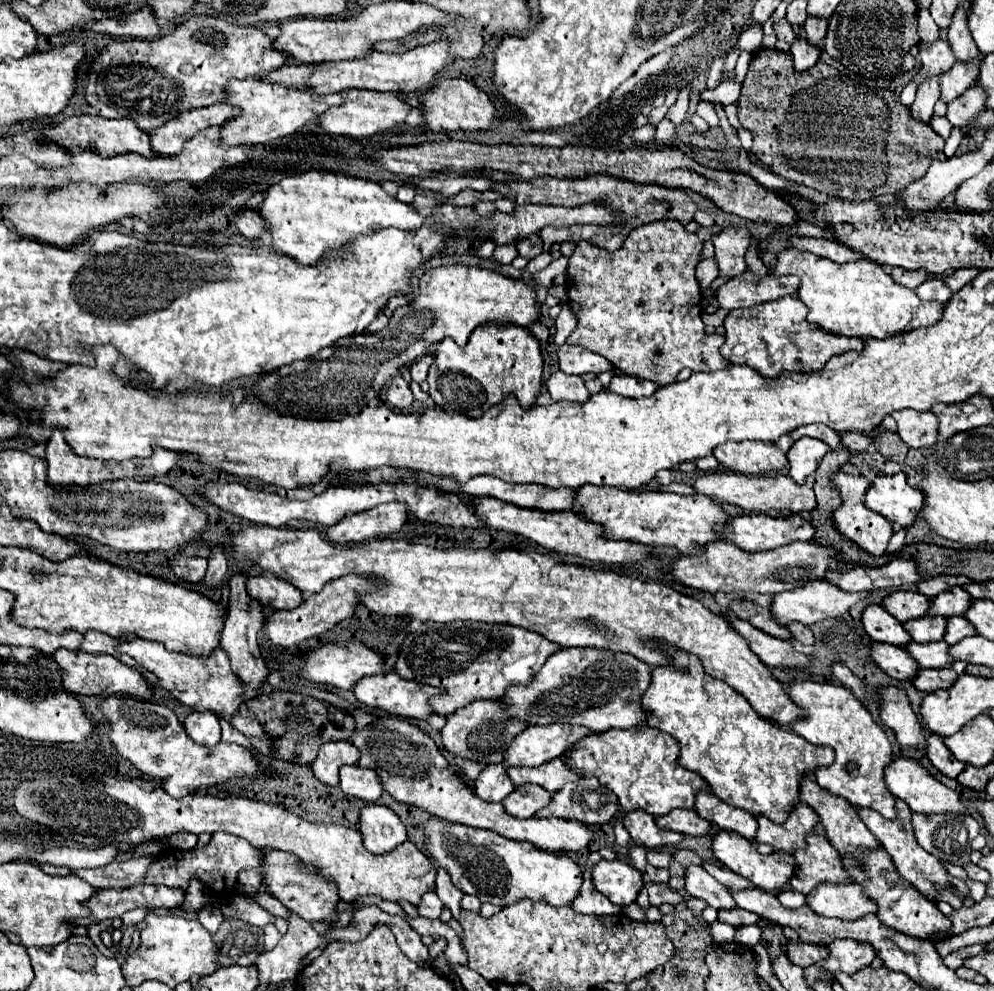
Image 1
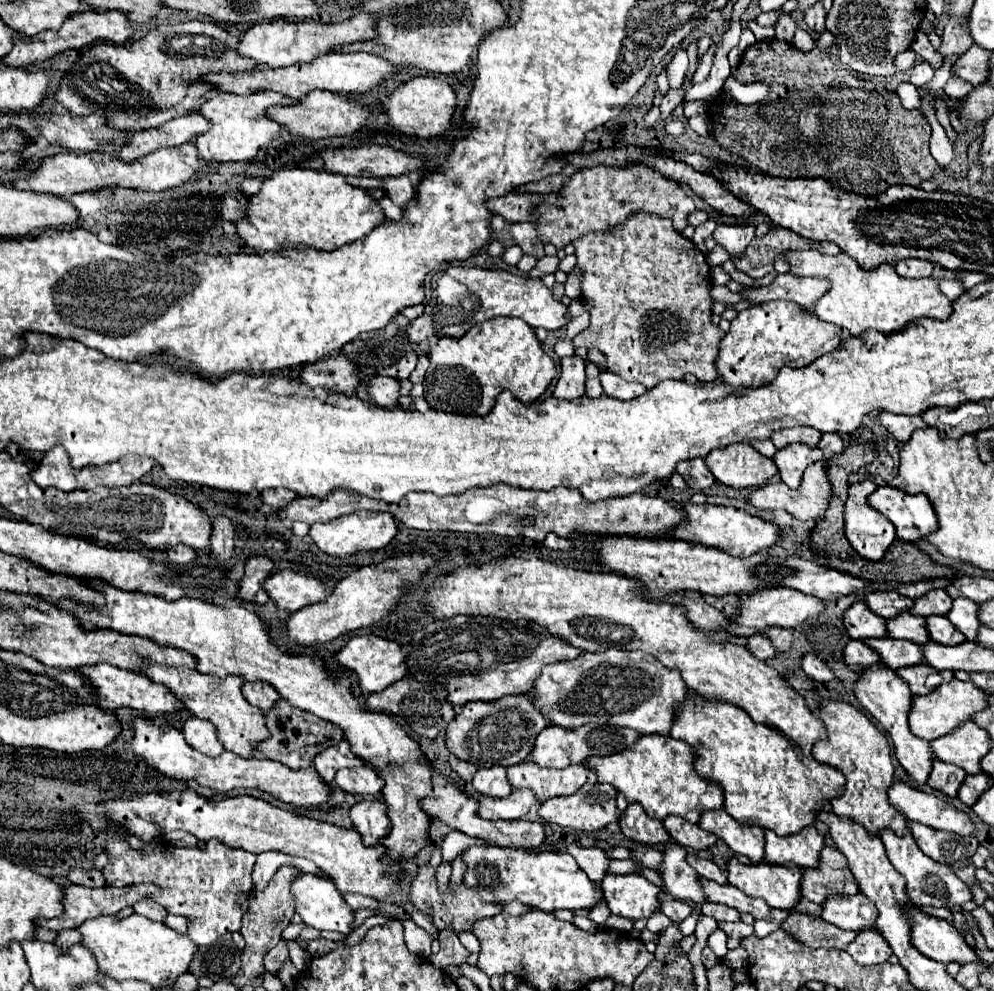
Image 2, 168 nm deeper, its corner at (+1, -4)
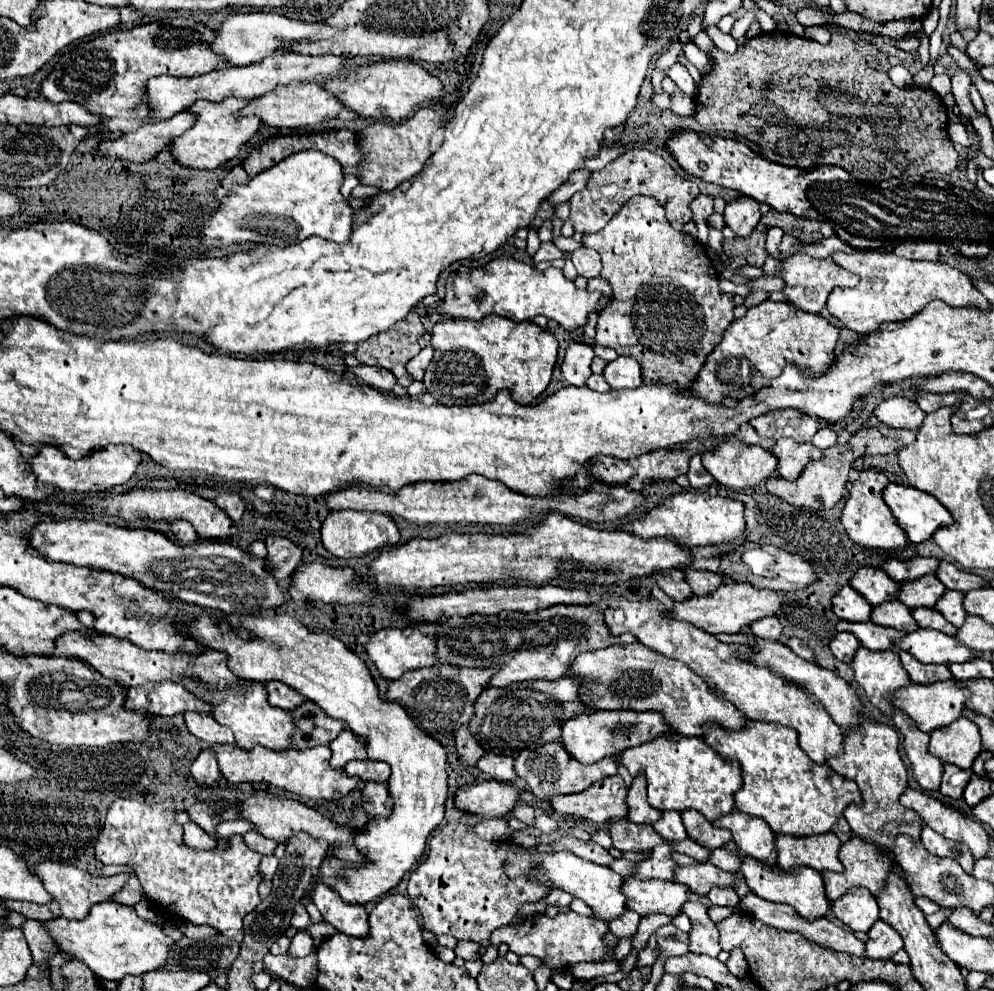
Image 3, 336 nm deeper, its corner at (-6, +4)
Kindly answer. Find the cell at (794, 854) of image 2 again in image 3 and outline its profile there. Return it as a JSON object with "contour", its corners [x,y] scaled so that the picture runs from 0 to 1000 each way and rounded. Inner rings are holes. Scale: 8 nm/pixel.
{"contour":[[[836,839],[818,845],[782,843],[782,873],[786,877],[812,873],[822,879],[848,879],[848,873],[842,867],[844,853],[846,849],[842,849],[842,843]]]}

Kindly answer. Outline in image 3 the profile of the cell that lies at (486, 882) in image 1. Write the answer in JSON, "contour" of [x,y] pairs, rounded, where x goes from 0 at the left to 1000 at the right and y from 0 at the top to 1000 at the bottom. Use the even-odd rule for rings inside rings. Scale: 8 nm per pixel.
{"contour":[[[514,859],[510,869],[508,869],[508,881],[512,887],[518,885],[530,885],[530,887],[540,887],[552,897],[564,897],[574,901],[576,905],[587,907],[597,919],[599,925],[613,929],[623,925],[629,919],[629,903],[625,901],[625,891],[627,885],[621,883],[617,877],[587,869],[574,859],[560,859],[560,861],[546,861],[546,859]]]}

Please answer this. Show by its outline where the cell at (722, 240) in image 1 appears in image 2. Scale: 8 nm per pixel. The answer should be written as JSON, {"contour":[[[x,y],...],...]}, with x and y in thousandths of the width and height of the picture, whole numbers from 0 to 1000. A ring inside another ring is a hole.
{"contour":[[[722,227],[716,239],[732,255],[744,257],[751,253],[753,245],[759,241],[759,227]]]}

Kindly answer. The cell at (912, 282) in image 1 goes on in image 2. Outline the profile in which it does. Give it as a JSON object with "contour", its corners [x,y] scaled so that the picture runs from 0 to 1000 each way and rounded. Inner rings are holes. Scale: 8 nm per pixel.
{"contour":[[[907,261],[907,265],[899,267],[901,275],[905,280],[915,280],[915,282],[926,282],[926,280],[936,280],[938,277],[938,265],[932,265],[930,261]]]}

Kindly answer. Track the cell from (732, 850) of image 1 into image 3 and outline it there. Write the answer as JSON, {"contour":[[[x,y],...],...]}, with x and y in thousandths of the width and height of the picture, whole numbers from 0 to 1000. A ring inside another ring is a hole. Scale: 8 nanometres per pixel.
{"contour":[[[749,863],[747,871],[745,871],[745,881],[754,893],[754,897],[778,911],[792,911],[796,915],[800,915],[800,919],[810,925],[810,927],[822,927],[828,925],[834,917],[834,909],[830,905],[830,895],[828,895],[828,887],[824,883],[824,879],[818,879],[814,875],[800,875],[796,879],[788,879],[784,875],[774,875],[770,871],[764,871],[762,867]]]}

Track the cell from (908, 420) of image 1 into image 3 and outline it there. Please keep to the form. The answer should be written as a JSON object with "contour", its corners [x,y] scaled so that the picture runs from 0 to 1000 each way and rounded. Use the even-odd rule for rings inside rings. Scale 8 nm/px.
{"contour":[[[910,401],[890,403],[886,409],[882,409],[882,413],[878,417],[892,431],[925,433],[931,423],[931,415],[927,415],[923,407],[919,407],[916,403],[910,403]]]}

